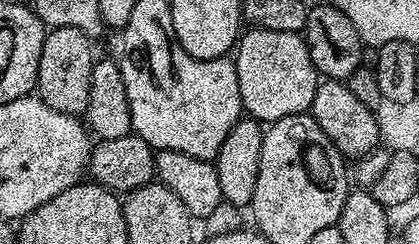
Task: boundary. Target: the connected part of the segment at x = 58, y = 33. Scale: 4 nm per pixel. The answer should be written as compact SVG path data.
M52 27L44 34L44 42L42 43L42 55L38 59L38 79L36 80L35 92L38 94L41 101L46 103L46 107L54 107L54 111L62 111L67 117L80 117L86 111L86 107L90 103L90 71L94 64L94 56L92 57L92 45L87 33L74 27Z

